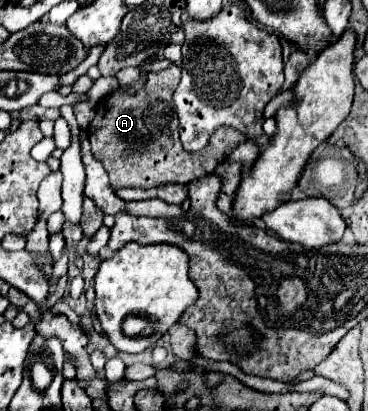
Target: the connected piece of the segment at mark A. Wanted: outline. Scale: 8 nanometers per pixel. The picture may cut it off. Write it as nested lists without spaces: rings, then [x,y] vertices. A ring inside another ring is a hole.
[[[170,63],[164,71],[148,73],[146,83],[138,93],[130,95],[118,91],[108,95],[96,107],[96,117],[86,133],[92,155],[104,165],[114,191],[122,187],[150,189],[164,183],[192,183],[200,177],[208,177],[232,153],[232,149],[236,149],[236,145],[246,141],[244,133],[224,126],[216,129],[204,151],[194,155],[182,149],[176,109],[172,105],[172,93],[178,87],[180,73],[180,65]]]

